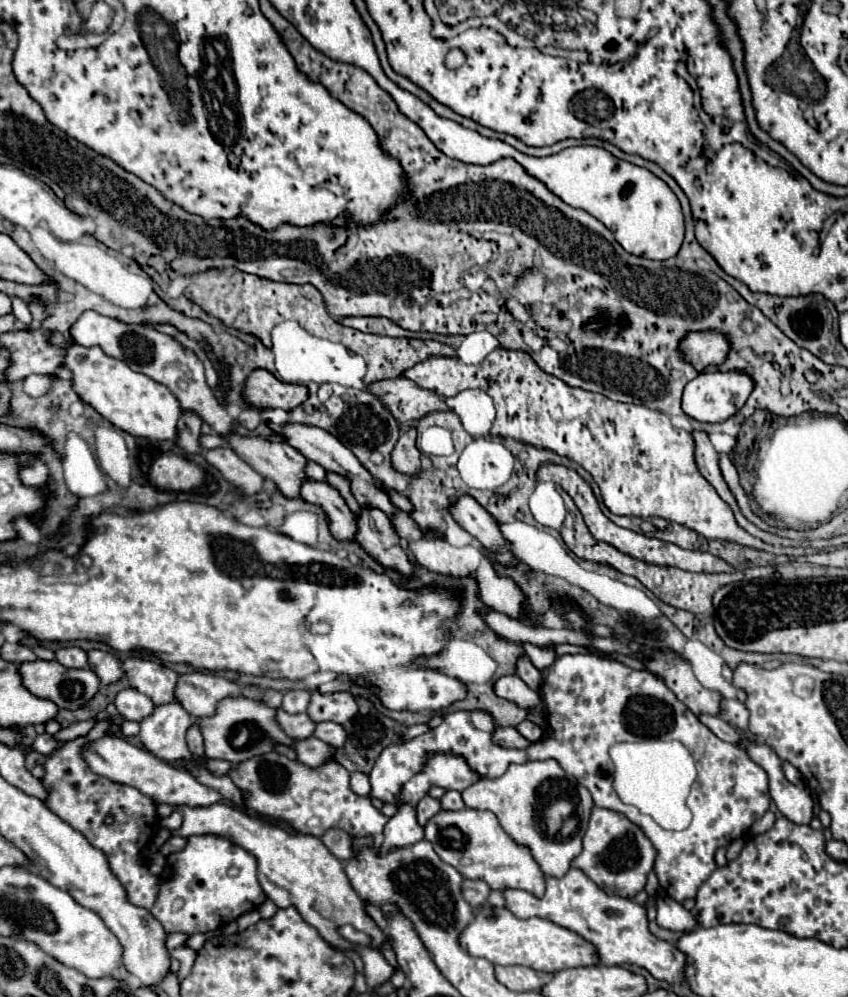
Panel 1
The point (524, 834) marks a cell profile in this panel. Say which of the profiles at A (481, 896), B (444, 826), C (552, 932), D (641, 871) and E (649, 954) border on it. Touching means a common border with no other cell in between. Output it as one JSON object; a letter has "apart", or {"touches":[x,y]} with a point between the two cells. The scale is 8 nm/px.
{"A":"apart","B":{"touches":[511,836]},"C":"apart","D":{"touches":[581,844]},"E":{"touches":[556,877]}}

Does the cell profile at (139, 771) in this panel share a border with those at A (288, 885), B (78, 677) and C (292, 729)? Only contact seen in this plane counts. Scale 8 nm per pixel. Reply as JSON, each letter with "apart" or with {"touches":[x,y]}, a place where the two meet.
{"A":{"touches":[207,806]},"B":"apart","C":"apart"}

